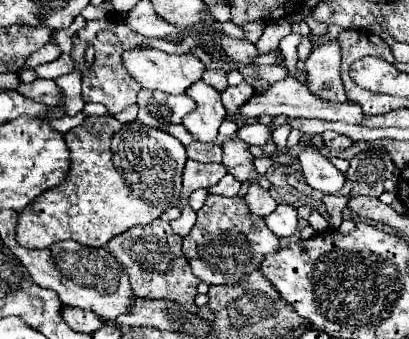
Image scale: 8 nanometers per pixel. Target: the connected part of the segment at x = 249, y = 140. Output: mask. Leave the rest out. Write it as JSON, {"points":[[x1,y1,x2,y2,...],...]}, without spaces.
{"points":[[254,122,254,124,248,124,244,128,238,130,238,136,240,140,244,140,246,144,256,144,256,146,264,146,268,140,270,140,270,132,268,132,268,126,260,124,260,122]]}

